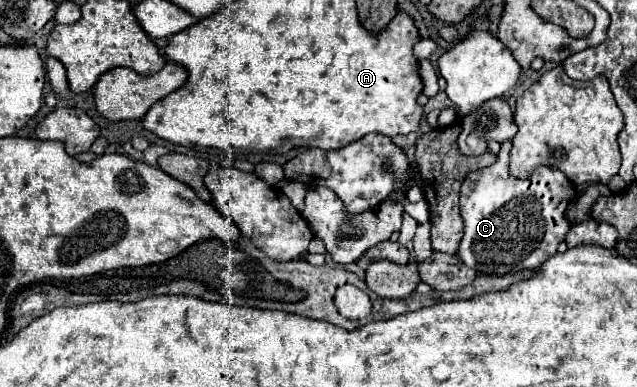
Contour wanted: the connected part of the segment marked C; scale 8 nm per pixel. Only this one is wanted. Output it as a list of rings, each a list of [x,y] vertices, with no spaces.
[[[504,141],[498,161],[490,167],[468,171],[460,187],[464,237],[458,257],[470,269],[484,275],[506,275],[540,267],[556,253],[570,229],[564,213],[576,195],[574,185],[562,171],[550,167],[536,167],[526,179],[512,177],[508,171],[510,147],[512,143]]]

